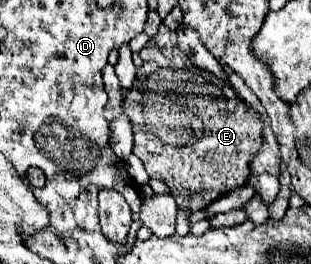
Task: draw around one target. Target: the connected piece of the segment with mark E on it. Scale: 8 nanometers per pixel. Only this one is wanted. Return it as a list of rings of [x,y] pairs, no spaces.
[[[161,24],[159,32],[149,38],[139,56],[143,66],[137,70],[135,84],[123,104],[123,110],[133,126],[133,154],[143,160],[149,178],[167,182],[177,206],[189,212],[203,210],[223,194],[245,186],[249,180],[249,162],[261,148],[261,114],[247,108],[215,74],[193,66],[177,48],[175,30],[169,30],[165,24]]]

